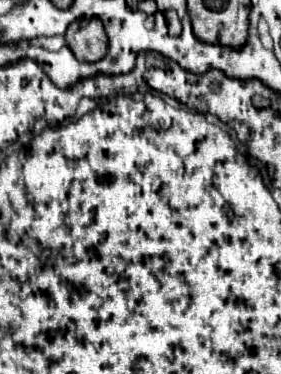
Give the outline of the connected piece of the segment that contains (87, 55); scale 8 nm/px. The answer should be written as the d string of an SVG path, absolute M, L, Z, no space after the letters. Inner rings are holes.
M99 19L73 21L65 33L67 47L79 61L99 61L107 53L107 33Z

